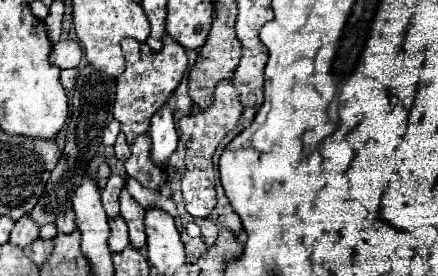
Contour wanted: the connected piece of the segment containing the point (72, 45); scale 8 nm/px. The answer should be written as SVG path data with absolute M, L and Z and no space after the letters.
M60 40L58 44L54 44L52 54L50 54L50 62L56 64L58 68L76 68L82 60L82 48L76 40Z

